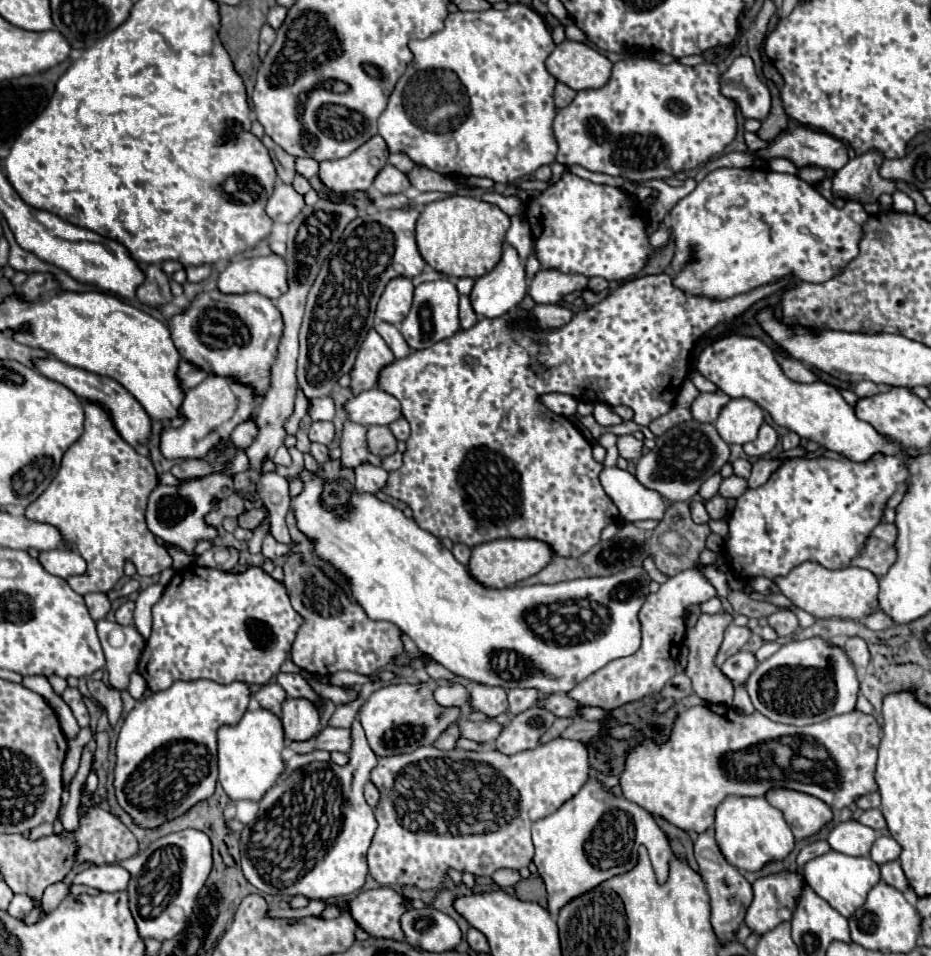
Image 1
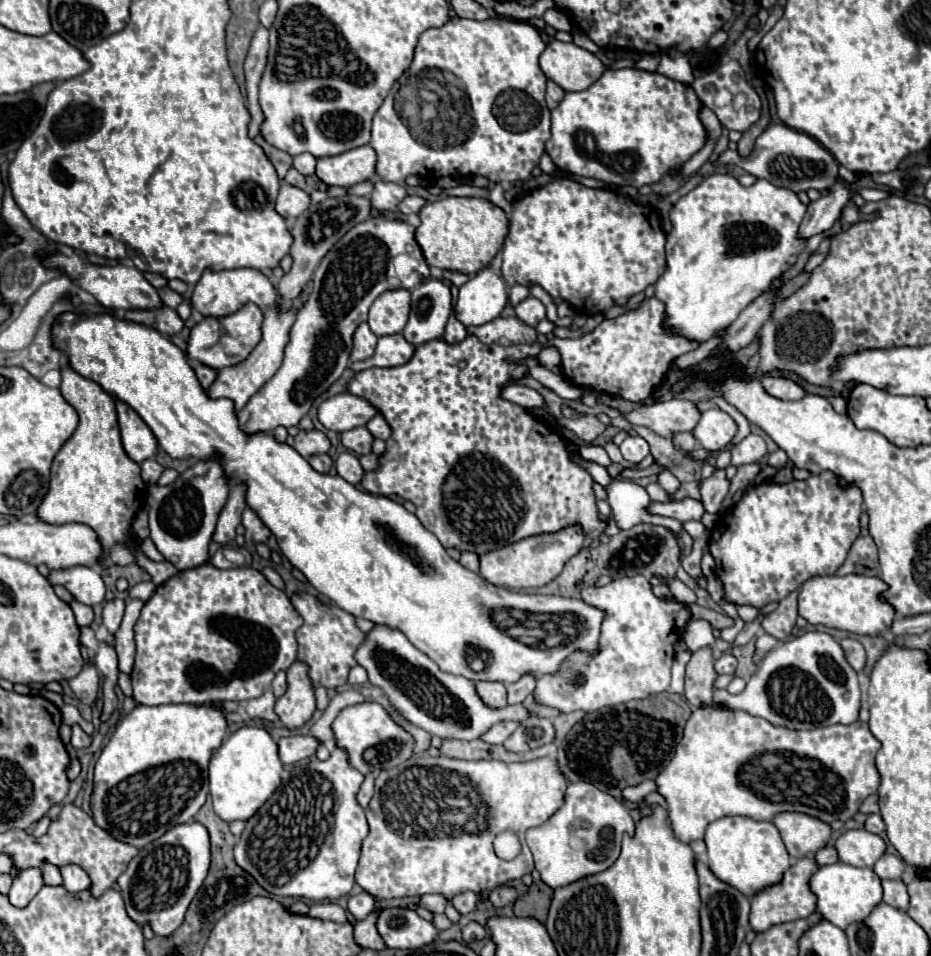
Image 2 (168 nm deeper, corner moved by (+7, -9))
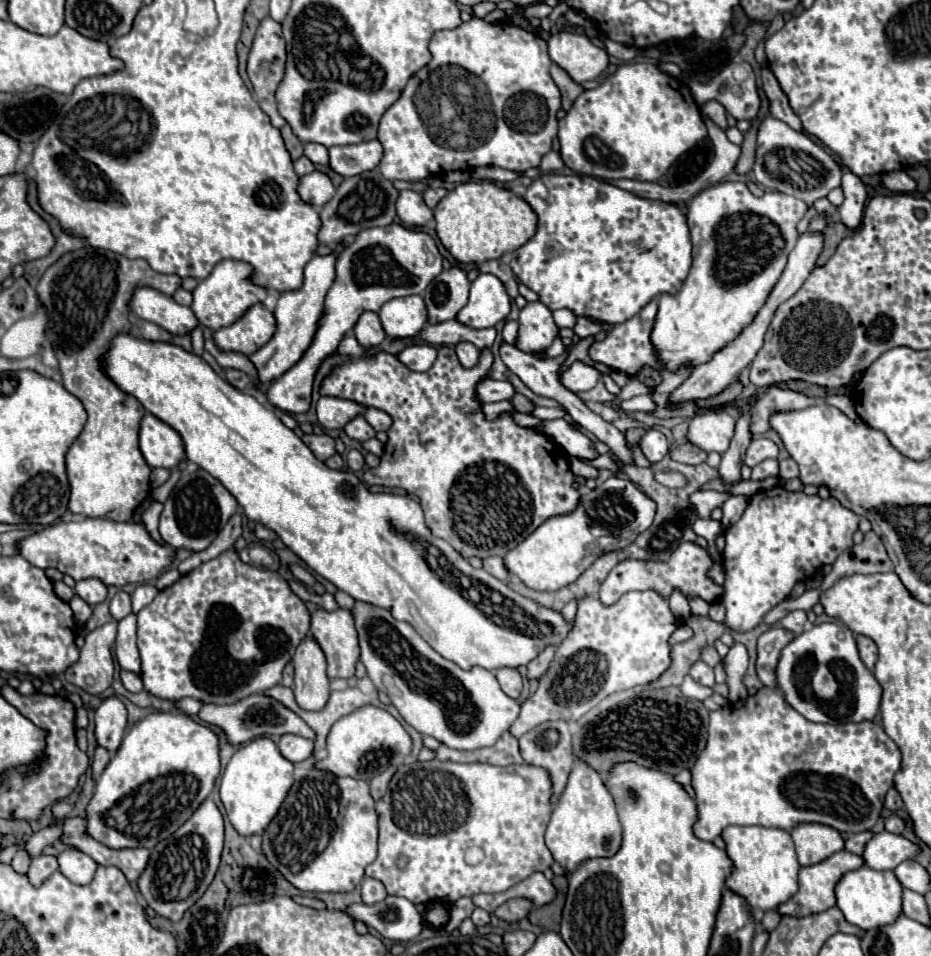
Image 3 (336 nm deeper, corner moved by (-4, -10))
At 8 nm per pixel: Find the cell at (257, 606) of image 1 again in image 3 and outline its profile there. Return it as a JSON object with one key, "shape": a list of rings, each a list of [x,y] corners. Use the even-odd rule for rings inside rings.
{"shape":[[[229,549],[159,591],[153,603],[139,611],[137,645],[141,655],[141,679],[145,691],[157,699],[179,701],[193,697],[203,703],[231,705],[279,685],[285,665],[293,659],[297,645],[307,633],[309,611],[289,589],[287,581],[277,571],[241,563],[237,551]]]}

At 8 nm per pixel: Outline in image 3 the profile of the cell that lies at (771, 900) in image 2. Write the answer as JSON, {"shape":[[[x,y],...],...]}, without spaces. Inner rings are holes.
{"shape":[[[839,851],[839,853],[833,853],[831,857],[827,857],[825,861],[821,863],[815,863],[815,865],[809,865],[809,867],[801,867],[801,881],[799,881],[799,891],[789,897],[785,903],[781,903],[777,907],[777,913],[779,915],[789,915],[789,917],[807,917],[807,915],[813,915],[813,913],[821,913],[821,911],[827,911],[829,907],[835,905],[835,893],[833,893],[833,887],[835,883],[847,873],[847,871],[853,871],[853,869],[859,869],[863,865],[863,859],[859,855],[849,855],[847,851]]]}

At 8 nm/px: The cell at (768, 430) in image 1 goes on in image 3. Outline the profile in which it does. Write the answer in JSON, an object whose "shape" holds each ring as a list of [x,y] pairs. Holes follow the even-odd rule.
{"shape":[[[753,437],[747,455],[745,455],[745,465],[747,467],[755,467],[757,463],[765,461],[765,459],[775,459],[777,457],[777,445],[771,439],[765,437]]]}

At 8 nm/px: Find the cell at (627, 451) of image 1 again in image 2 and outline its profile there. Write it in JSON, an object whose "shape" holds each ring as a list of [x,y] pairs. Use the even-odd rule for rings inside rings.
{"shape":[[[628,434],[626,440],[620,444],[620,452],[630,464],[638,464],[646,458],[650,448],[648,448],[648,442],[642,436],[630,436]]]}

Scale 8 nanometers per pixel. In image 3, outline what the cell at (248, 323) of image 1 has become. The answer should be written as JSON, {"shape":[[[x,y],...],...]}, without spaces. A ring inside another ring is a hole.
{"shape":[[[261,303],[253,305],[241,319],[233,325],[217,329],[213,341],[219,351],[235,351],[243,355],[253,355],[261,349],[275,333],[275,317]]]}

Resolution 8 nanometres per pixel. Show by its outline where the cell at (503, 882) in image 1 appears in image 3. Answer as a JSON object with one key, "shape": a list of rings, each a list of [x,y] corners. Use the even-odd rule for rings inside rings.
{"shape":[[[517,897],[517,899],[509,899],[507,903],[503,903],[495,911],[495,915],[499,919],[505,919],[509,923],[515,923],[515,921],[527,917],[529,915],[529,909],[531,909],[531,901],[529,899],[523,899],[523,897]]]}

